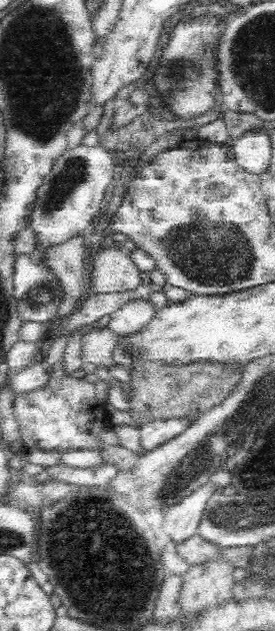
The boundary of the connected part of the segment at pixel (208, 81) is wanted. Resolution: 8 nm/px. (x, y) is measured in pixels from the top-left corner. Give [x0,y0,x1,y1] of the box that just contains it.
[149,17,221,118]

